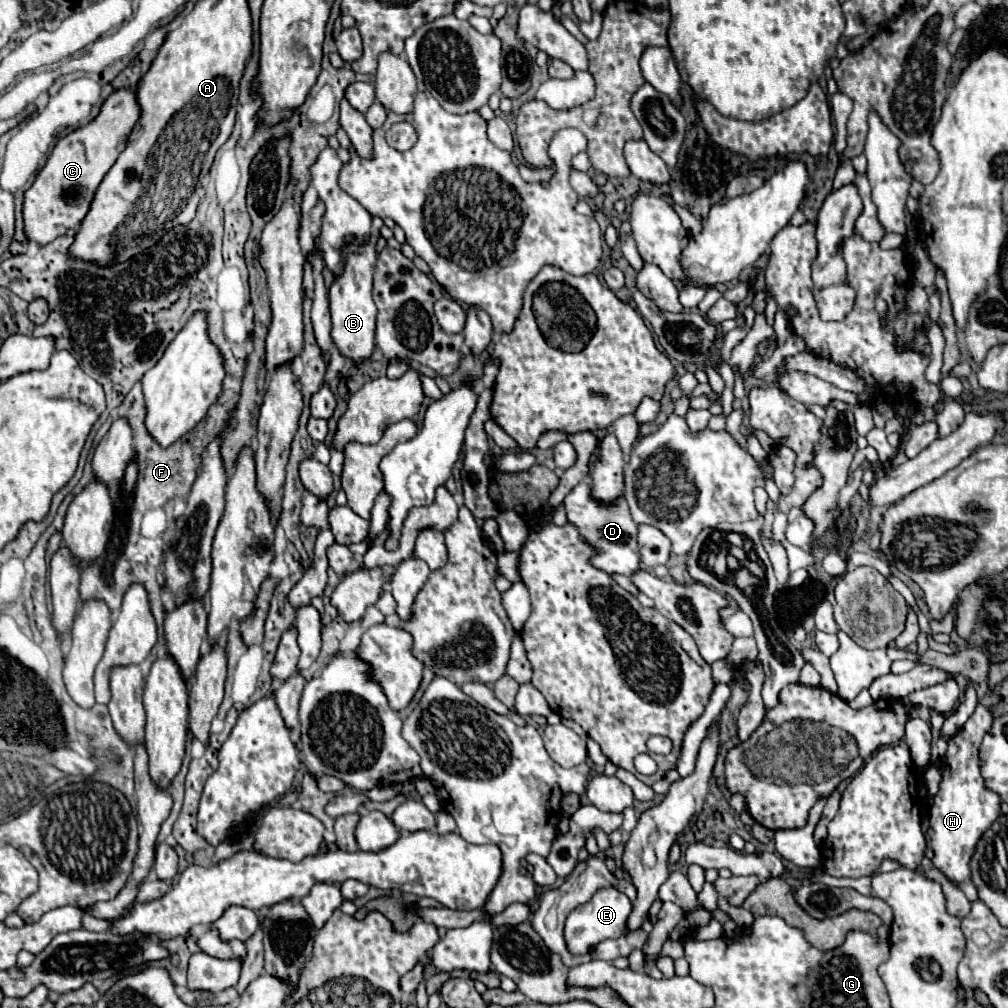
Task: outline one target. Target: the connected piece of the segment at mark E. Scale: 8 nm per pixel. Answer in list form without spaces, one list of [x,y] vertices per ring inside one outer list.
[[[603,888],[599,890],[587,904],[575,908],[569,916],[567,916],[567,922],[565,922],[565,944],[567,944],[567,950],[573,954],[573,956],[579,956],[579,954],[587,954],[593,950],[593,946],[597,946],[599,942],[607,940],[607,938],[619,938],[623,934],[627,934],[627,918],[631,914],[631,902],[629,898],[619,892],[617,888]]]

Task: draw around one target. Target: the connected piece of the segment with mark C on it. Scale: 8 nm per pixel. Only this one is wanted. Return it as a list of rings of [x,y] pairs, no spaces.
[[[119,88],[105,100],[99,116],[93,122],[57,142],[35,182],[25,192],[23,218],[29,240],[43,246],[59,236],[75,234],[81,228],[97,186],[127,146],[127,138],[139,120],[141,106],[135,94],[137,88]]]

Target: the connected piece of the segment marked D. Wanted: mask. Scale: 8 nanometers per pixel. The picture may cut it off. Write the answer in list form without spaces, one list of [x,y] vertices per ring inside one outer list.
[[[581,482],[567,494],[565,510],[569,522],[575,524],[581,536],[597,548],[597,554],[591,560],[595,568],[605,570],[607,574],[623,574],[623,576],[633,576],[641,568],[639,546],[637,546],[637,524],[631,520],[625,498],[619,498],[615,504],[599,504],[597,500],[591,500],[589,482]]]

